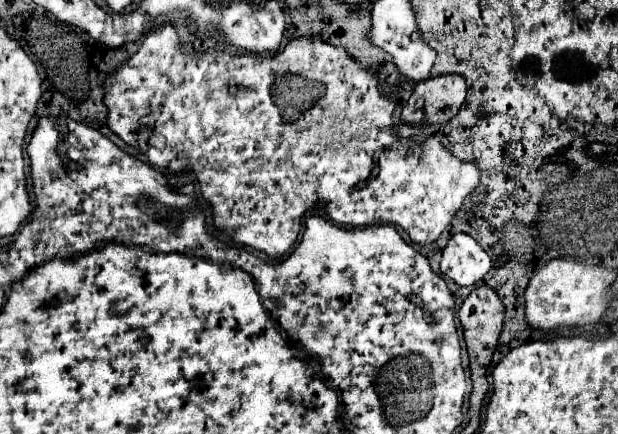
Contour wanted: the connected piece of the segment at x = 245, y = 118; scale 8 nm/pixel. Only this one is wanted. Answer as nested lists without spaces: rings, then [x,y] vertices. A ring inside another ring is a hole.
[[[163,26],[163,28],[159,28],[159,30],[153,30],[147,38],[145,38],[145,42],[143,42],[143,46],[139,48],[139,52],[135,54],[135,56],[131,56],[129,58],[129,62],[127,64],[123,64],[115,74],[113,74],[113,78],[111,80],[107,80],[105,82],[105,88],[107,88],[107,94],[105,94],[105,104],[107,104],[107,108],[109,108],[109,116],[107,116],[107,124],[109,124],[109,128],[113,128],[113,132],[117,134],[117,136],[121,136],[124,142],[131,142],[131,136],[137,136],[137,134],[131,134],[131,132],[141,132],[141,126],[145,124],[147,126],[147,130],[155,130],[155,132],[159,132],[161,136],[165,136],[165,148],[161,148],[161,150],[153,150],[153,146],[149,146],[149,156],[159,156],[159,158],[155,158],[153,162],[157,162],[157,164],[161,164],[161,166],[165,166],[165,168],[169,168],[171,172],[195,172],[195,176],[199,178],[199,182],[201,182],[201,194],[203,194],[203,198],[213,206],[213,220],[215,220],[215,226],[219,228],[219,230],[227,230],[231,236],[233,236],[233,240],[235,242],[239,242],[239,244],[247,244],[247,246],[253,246],[253,248],[257,248],[257,250],[263,250],[263,252],[267,252],[269,256],[283,256],[293,244],[295,244],[295,240],[297,240],[297,236],[299,236],[299,232],[301,232],[301,224],[303,224],[303,218],[305,218],[305,214],[309,214],[311,210],[317,210],[317,208],[325,208],[327,212],[329,212],[329,218],[335,222],[335,224],[345,224],[345,226],[357,226],[357,228],[361,228],[361,226],[373,226],[373,224],[395,224],[395,226],[401,226],[407,234],[409,234],[409,238],[413,240],[413,242],[417,242],[417,244],[429,244],[429,242],[433,242],[433,240],[437,240],[439,238],[439,234],[447,228],[447,224],[451,222],[451,216],[453,214],[457,214],[457,210],[461,208],[461,204],[463,204],[463,200],[465,200],[465,196],[469,194],[469,192],[473,192],[475,188],[477,188],[477,184],[479,184],[479,176],[481,176],[481,170],[475,166],[475,164],[471,164],[471,162],[461,162],[461,160],[457,160],[455,156],[451,156],[443,146],[441,146],[441,142],[437,140],[437,138],[431,138],[431,140],[427,140],[427,158],[425,156],[421,156],[423,152],[425,152],[425,148],[423,148],[423,144],[415,144],[413,142],[413,160],[403,160],[403,156],[405,154],[401,154],[401,146],[399,144],[395,144],[395,138],[391,136],[391,126],[393,126],[393,120],[391,120],[391,114],[393,114],[393,108],[395,108],[395,104],[391,102],[391,100],[385,100],[381,94],[379,94],[379,90],[377,90],[377,76],[375,76],[375,70],[373,68],[361,68],[345,50],[341,50],[341,48],[335,48],[335,46],[329,46],[327,42],[323,42],[321,38],[315,38],[315,40],[307,40],[307,38],[297,38],[297,40],[291,40],[281,52],[277,52],[275,56],[271,56],[271,58],[261,58],[261,56],[231,56],[231,54],[225,54],[225,52],[217,52],[217,54],[201,54],[201,56],[195,56],[195,54],[183,54],[181,52],[181,46],[179,46],[179,38],[177,38],[177,32],[173,30],[173,26]],[[373,168],[379,168],[379,174],[377,176],[371,176],[373,174]]]

